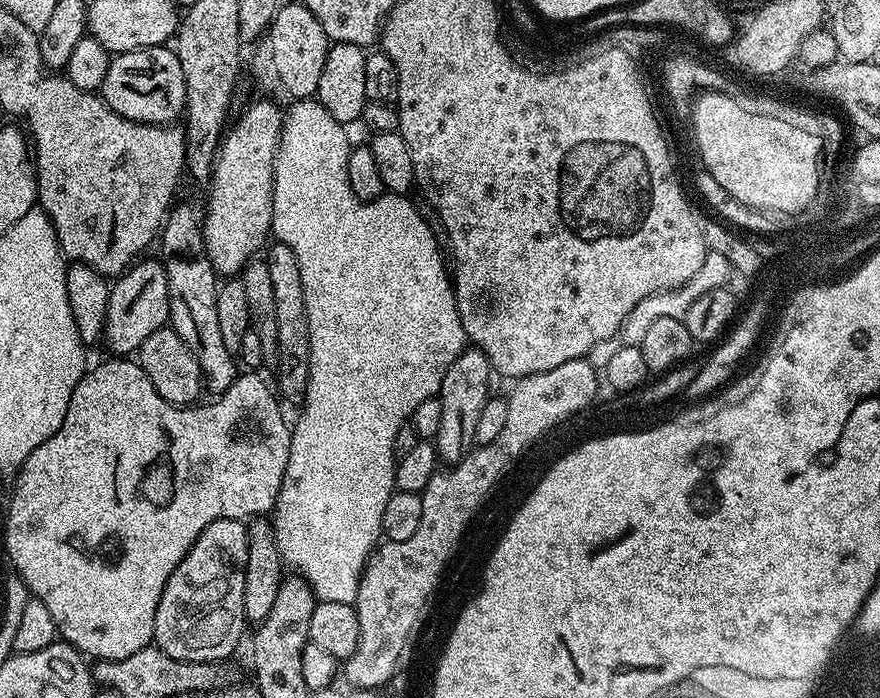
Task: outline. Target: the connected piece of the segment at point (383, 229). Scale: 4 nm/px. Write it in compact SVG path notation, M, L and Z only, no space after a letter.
M315 98L307 100L293 99L292 105L286 108L284 112L284 125L280 131L280 150L276 153L276 169L274 170L274 194L272 195L272 231L271 235L277 241L286 246L290 246L290 250L294 250L294 258L298 258L298 270L302 274L302 294L306 302L306 318L308 319L308 337L310 338L310 358L308 359L308 390L304 395L304 403L300 417L297 418L296 424L291 425L292 441L290 442L290 462L286 466L286 474L282 480L280 494L276 499L274 509L274 527L276 529L276 541L278 542L278 550L281 558L284 559L285 565L289 569L298 570L299 575L307 580L308 585L312 587L312 592L316 595L317 601L325 600L326 602L346 602L355 605L356 595L358 594L358 586L360 578L364 575L364 566L369 556L372 555L374 549L382 540L382 514L386 510L386 502L390 502L392 493L396 487L396 465L398 457L396 455L396 439L398 438L398 430L402 430L404 424L409 423L414 414L414 410L418 410L418 406L422 406L422 402L426 402L431 396L437 395L442 386L442 378L446 378L446 370L454 362L454 358L458 358L466 347L466 337L462 330L462 318L458 314L458 306L456 305L456 290L453 281L450 279L450 268L444 265L444 256L440 253L440 244L436 241L436 236L432 233L432 228L428 225L428 220L408 201L409 197L404 194L385 194L379 196L377 200L362 201L356 197L354 190L350 188L350 178L348 177L348 159L352 153L353 141L348 141L349 129L343 124L339 124L334 118L330 118L330 110L326 110L320 101Z

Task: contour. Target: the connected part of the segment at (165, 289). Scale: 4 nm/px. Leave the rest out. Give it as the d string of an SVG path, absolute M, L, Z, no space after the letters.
M159 259L133 263L122 276L115 277L108 293L106 318L104 319L103 343L108 343L109 353L124 358L135 353L154 334L154 330L165 327L171 314L170 286L167 274Z

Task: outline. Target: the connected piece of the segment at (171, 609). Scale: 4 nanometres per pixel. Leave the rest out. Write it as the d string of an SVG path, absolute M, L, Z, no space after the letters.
M219 520L206 530L194 542L194 546L178 562L174 574L162 590L158 610L154 614L155 647L161 648L170 658L189 660L190 662L224 662L228 655L240 644L240 635L244 632L246 617L244 614L244 591L246 590L246 562L248 561L248 524L242 520Z

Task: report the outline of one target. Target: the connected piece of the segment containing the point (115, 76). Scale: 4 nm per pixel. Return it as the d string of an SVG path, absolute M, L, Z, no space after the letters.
M171 47L143 48L112 56L108 76L102 82L99 95L122 118L139 124L171 125L185 115L186 78L182 74L182 62L178 62Z

